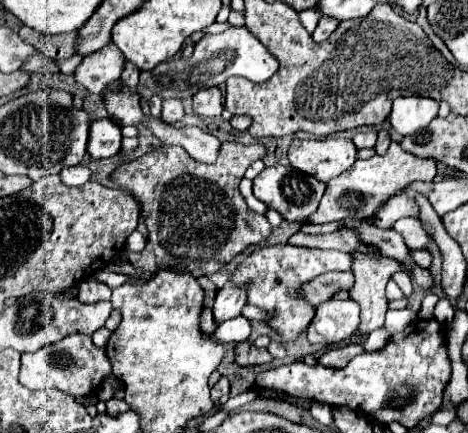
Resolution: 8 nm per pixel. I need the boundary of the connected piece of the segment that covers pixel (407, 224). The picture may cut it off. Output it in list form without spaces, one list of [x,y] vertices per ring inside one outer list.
[[[411,217],[399,219],[399,221],[393,225],[393,229],[403,235],[405,243],[407,243],[407,247],[409,247],[411,251],[413,251],[413,249],[425,249],[425,247],[433,241],[433,239],[423,231],[423,225],[421,225],[419,219],[411,219]]]

